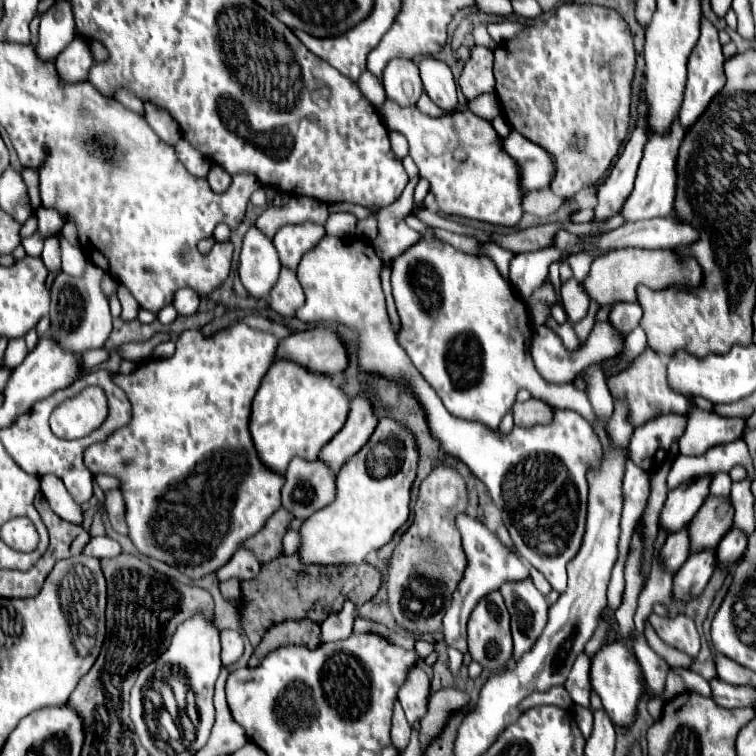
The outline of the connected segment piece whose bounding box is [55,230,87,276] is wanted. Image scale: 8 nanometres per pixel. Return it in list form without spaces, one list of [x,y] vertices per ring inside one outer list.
[[[55,232],[57,240],[59,240],[59,246],[61,246],[61,270],[65,274],[71,274],[71,276],[81,276],[81,272],[85,270],[85,254],[81,252],[81,248],[69,244],[63,236],[63,232]]]

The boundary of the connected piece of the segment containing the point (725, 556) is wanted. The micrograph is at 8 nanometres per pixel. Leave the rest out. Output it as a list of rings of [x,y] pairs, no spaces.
[[[733,526],[717,546],[717,560],[721,564],[735,564],[743,556],[745,548],[747,548],[747,534],[741,528]]]

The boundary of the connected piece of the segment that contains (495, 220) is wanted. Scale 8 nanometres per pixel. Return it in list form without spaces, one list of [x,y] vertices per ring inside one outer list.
[[[389,98],[377,108],[377,112],[387,130],[399,132],[407,138],[409,156],[417,164],[419,176],[431,182],[431,192],[435,194],[441,212],[459,214],[495,226],[517,226],[523,216],[517,164],[501,152],[501,138],[487,120],[475,116],[471,110],[431,118],[421,114],[417,106],[399,106]]]

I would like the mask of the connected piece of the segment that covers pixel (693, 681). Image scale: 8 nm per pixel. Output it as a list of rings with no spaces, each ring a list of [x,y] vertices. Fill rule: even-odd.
[[[677,668],[677,672],[679,672],[681,678],[685,680],[687,690],[693,690],[693,692],[699,692],[701,696],[711,698],[711,686],[709,686],[707,680],[703,680],[699,674],[695,674],[695,672],[691,672],[691,670],[679,670],[679,668]]]

